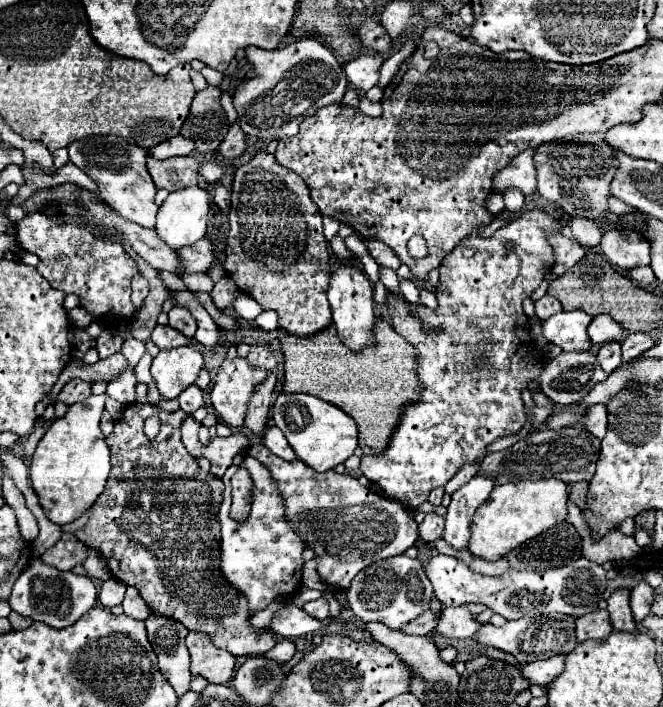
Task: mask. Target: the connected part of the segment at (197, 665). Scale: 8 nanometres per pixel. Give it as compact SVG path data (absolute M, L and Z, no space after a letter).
M190 632L186 636L186 646L192 656L190 664L192 674L200 674L212 684L226 684L232 680L236 668L236 656L222 648L216 648L208 634Z

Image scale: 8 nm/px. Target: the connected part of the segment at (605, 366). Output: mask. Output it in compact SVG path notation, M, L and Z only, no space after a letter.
M606 342L606 344L602 344L598 348L596 358L598 358L602 370L606 374L612 374L620 366L620 362L622 362L622 358L620 358L620 344L618 342Z

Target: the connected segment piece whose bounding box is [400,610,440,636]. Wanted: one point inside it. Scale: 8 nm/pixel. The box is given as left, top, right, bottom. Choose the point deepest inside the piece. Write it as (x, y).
(421, 626)

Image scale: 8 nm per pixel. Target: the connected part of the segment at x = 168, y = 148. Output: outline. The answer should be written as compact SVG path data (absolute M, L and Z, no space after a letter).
M174 136L174 138L150 148L150 154L154 158L158 158L158 160L160 158L166 160L166 158L172 158L172 156L190 156L192 150L194 150L194 142L192 140L182 138L182 136Z

